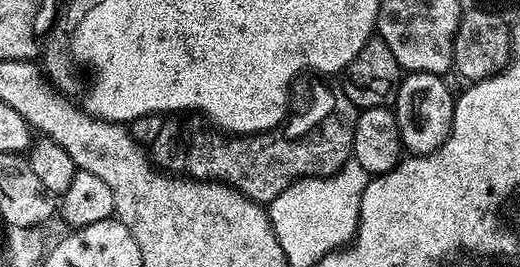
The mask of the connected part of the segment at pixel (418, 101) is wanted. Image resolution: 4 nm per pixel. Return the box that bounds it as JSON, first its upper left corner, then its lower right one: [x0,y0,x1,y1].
[393,72,454,155]

